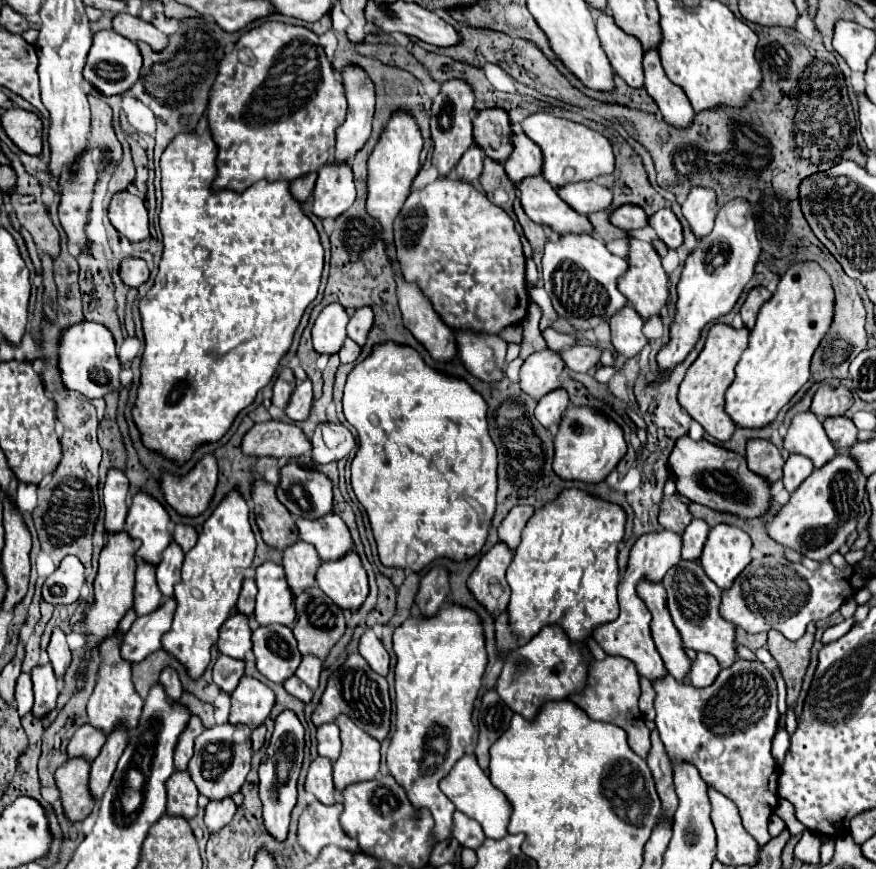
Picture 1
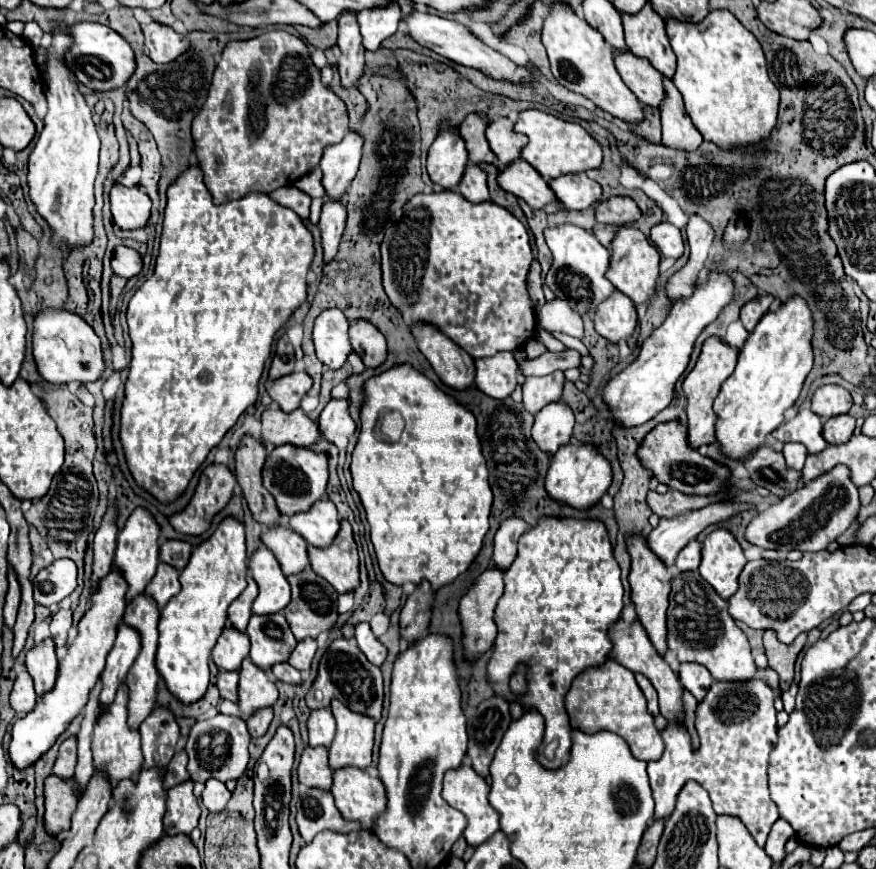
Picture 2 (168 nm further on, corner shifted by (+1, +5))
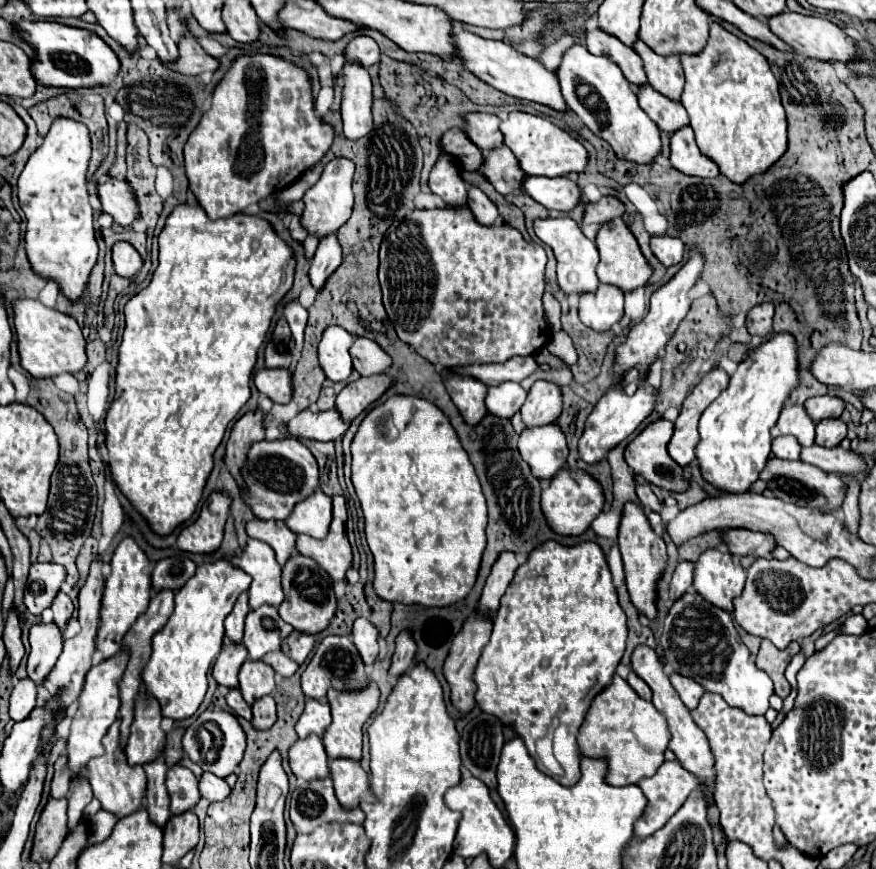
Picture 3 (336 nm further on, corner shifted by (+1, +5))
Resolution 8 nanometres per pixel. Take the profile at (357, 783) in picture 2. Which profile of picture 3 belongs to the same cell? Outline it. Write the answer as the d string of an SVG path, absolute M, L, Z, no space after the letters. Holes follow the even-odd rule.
M338 759L330 763L330 777L334 781L336 797L344 809L356 809L362 801L372 803L376 795L372 793L370 779L358 761Z

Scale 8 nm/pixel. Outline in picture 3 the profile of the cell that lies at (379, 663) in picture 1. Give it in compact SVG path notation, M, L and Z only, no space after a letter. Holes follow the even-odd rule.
M356 619L354 621L354 631L352 631L352 641L358 647L362 659L366 665L372 665L378 657L378 629L368 621L368 619Z

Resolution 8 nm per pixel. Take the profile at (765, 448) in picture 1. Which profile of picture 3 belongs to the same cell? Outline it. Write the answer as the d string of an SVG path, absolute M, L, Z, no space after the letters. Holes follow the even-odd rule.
M778 457L768 459L764 471L760 473L760 479L766 481L768 489L782 501L794 503L798 507L810 507L810 509L820 509L826 513L832 513L840 509L844 501L844 481L834 475L834 473L822 473L820 469L806 465L804 461L784 461Z

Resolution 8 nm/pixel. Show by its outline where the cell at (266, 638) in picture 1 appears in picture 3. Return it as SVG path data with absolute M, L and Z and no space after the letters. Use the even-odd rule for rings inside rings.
M262 605L258 609L252 609L246 617L246 633L242 643L248 649L248 657L252 661L262 659L266 653L280 651L282 641L292 633L290 625L282 621L276 607Z

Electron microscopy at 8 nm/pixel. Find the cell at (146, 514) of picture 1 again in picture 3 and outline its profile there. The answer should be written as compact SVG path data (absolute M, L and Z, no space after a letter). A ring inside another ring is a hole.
M126 537L114 551L114 557L110 561L110 577L106 577L106 589L102 597L102 621L96 637L96 649L102 653L104 659L120 651L124 635L138 619L138 615L146 611L146 605L150 603L150 593L150 561L146 553L138 547L138 543L132 537Z

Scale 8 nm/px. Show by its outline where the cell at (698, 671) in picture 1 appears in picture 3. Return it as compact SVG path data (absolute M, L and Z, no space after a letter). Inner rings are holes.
M672 673L672 675L670 675L670 681L672 681L674 689L678 691L680 699L684 701L684 705L686 705L688 709L696 709L700 697L704 695L702 685L698 685L694 679L682 677L682 675L678 675L678 673Z

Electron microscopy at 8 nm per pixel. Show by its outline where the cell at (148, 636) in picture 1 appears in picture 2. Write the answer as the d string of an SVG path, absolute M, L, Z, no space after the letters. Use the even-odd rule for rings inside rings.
M122 623L118 629L116 643L106 657L106 667L100 675L100 679L102 679L102 691L98 695L100 707L110 705L114 701L116 691L122 685L122 681L124 681L124 677L126 677L126 673L128 673L128 669L134 663L138 653L140 653L138 631Z

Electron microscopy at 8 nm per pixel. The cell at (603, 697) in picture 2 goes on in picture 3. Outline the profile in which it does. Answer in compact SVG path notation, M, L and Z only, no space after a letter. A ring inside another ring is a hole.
M614 675L610 685L604 687L590 703L584 723L578 729L578 745L582 755L606 757L608 759L608 779L610 785L630 785L638 783L646 775L654 775L664 763L664 753L670 741L666 719L658 709L638 697L634 689Z

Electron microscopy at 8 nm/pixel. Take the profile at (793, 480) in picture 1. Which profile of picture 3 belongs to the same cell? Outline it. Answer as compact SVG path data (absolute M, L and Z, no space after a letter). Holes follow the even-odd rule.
M784 435L784 437L776 437L772 441L772 453L778 459L800 459L800 451L802 451L802 447L798 445L796 437Z

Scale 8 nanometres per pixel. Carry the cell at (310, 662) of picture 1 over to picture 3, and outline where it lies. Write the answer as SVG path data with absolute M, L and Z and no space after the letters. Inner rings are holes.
M292 631L286 641L282 643L282 651L296 663L304 663L304 659L310 655L312 647L314 647L314 637L308 635L308 633L298 633L298 631Z

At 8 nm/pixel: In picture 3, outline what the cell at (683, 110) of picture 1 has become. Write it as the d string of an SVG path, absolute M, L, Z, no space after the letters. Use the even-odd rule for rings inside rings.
M684 125L670 135L670 163L678 171L696 177L716 177L720 173L718 165L698 149L690 125Z

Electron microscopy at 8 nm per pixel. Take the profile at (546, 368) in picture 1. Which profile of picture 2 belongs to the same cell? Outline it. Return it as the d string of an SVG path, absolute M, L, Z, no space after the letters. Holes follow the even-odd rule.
M562 371L544 375L544 377L526 377L526 383L522 385L524 409L530 411L532 415L536 415L548 403L560 401L562 385L564 385L564 373Z

